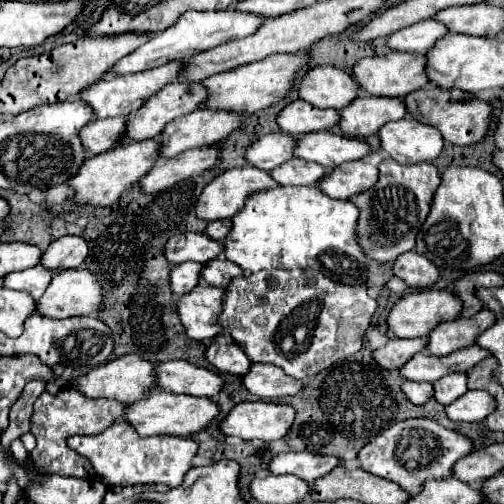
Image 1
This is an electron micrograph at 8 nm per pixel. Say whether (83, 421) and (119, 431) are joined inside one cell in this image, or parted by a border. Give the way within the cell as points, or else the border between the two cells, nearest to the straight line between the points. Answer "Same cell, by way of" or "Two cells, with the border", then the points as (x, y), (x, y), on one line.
Two cells, with the border (97, 477), (89, 460), (73, 451), (67, 445), (66, 440), (70, 436), (75, 435), (98, 435), (115, 421), (122, 420)

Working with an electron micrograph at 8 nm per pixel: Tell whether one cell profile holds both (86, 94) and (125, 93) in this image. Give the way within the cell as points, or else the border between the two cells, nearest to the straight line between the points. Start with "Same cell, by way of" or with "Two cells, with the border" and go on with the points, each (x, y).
Same cell, by way of (121, 87)

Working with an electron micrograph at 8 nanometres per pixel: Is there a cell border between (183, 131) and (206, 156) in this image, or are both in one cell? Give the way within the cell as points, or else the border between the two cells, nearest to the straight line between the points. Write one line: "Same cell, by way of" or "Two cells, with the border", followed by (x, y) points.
Two cells, with the border (160, 158), (170, 159), (176, 157), (179, 153), (182, 153), (183, 151), (189, 149), (200, 149), (201, 147), (218, 144)

